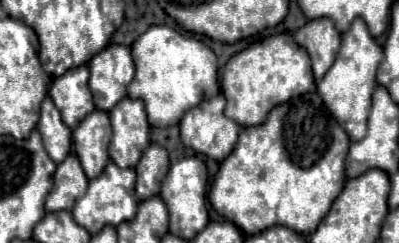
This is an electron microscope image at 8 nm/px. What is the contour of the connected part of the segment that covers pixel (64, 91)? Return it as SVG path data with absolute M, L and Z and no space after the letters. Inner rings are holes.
M72 68L70 72L54 78L50 86L50 98L60 110L64 124L74 128L86 114L94 110L88 90L88 68Z

